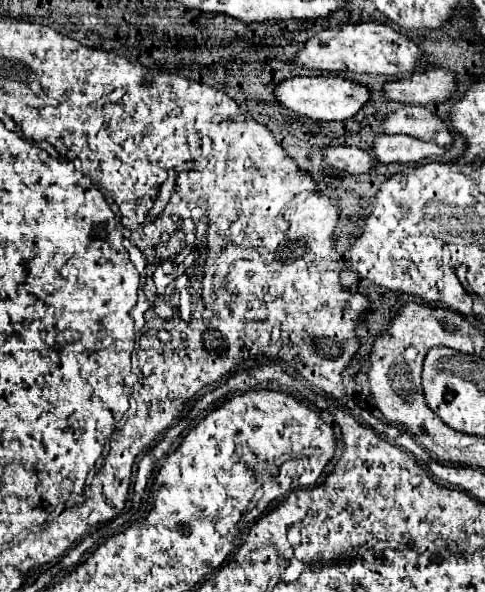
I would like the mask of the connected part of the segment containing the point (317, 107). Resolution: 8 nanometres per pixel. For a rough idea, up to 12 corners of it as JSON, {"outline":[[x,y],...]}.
{"outline":[[322,74],[276,86],[278,102],[316,120],[348,120],[370,88]]}

